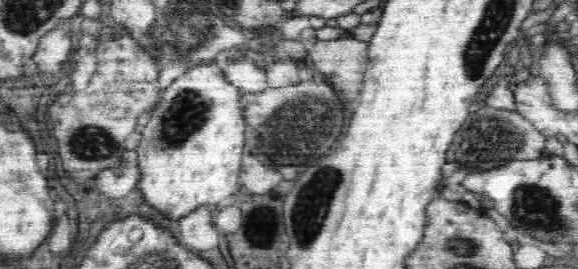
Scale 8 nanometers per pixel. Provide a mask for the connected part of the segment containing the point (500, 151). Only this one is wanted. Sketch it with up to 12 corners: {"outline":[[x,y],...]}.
{"outline":[[517,111],[470,113],[447,152],[467,173],[541,158],[546,138]]}

